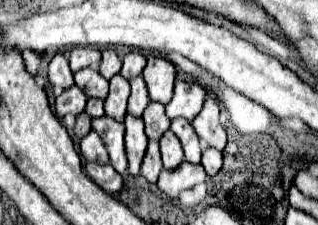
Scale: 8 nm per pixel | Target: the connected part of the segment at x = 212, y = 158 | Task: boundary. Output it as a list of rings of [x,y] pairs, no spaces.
[[[207,147],[207,149],[203,151],[201,165],[205,167],[207,175],[215,175],[215,173],[221,169],[221,165],[223,165],[223,153],[217,151],[217,149],[213,149],[213,147]]]

